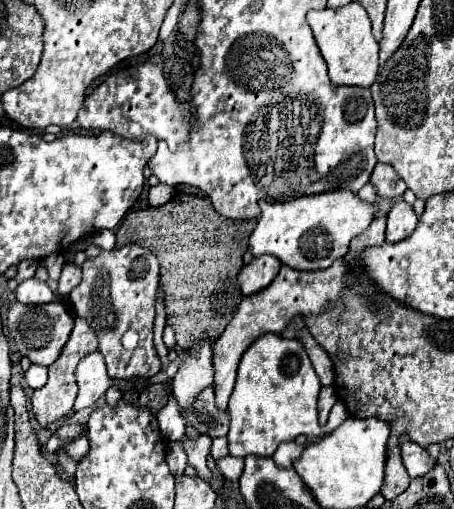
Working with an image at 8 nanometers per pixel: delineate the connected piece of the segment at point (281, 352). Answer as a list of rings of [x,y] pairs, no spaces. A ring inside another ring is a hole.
[[[265,334],[243,354],[237,370],[235,390],[229,400],[231,428],[227,434],[231,456],[273,456],[285,440],[295,440],[299,434],[309,438],[332,432],[350,417],[339,400],[329,414],[325,426],[317,424],[317,396],[321,390],[319,376],[299,340],[287,340],[277,334]]]

